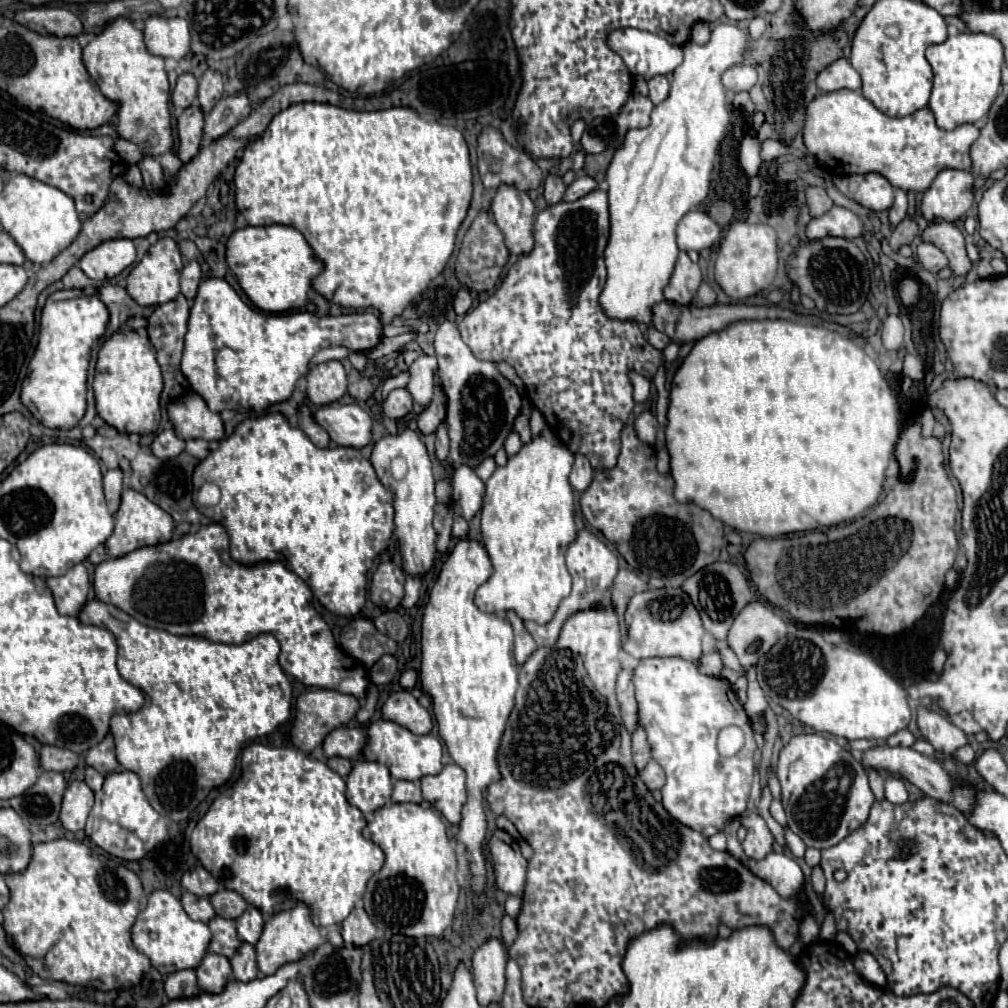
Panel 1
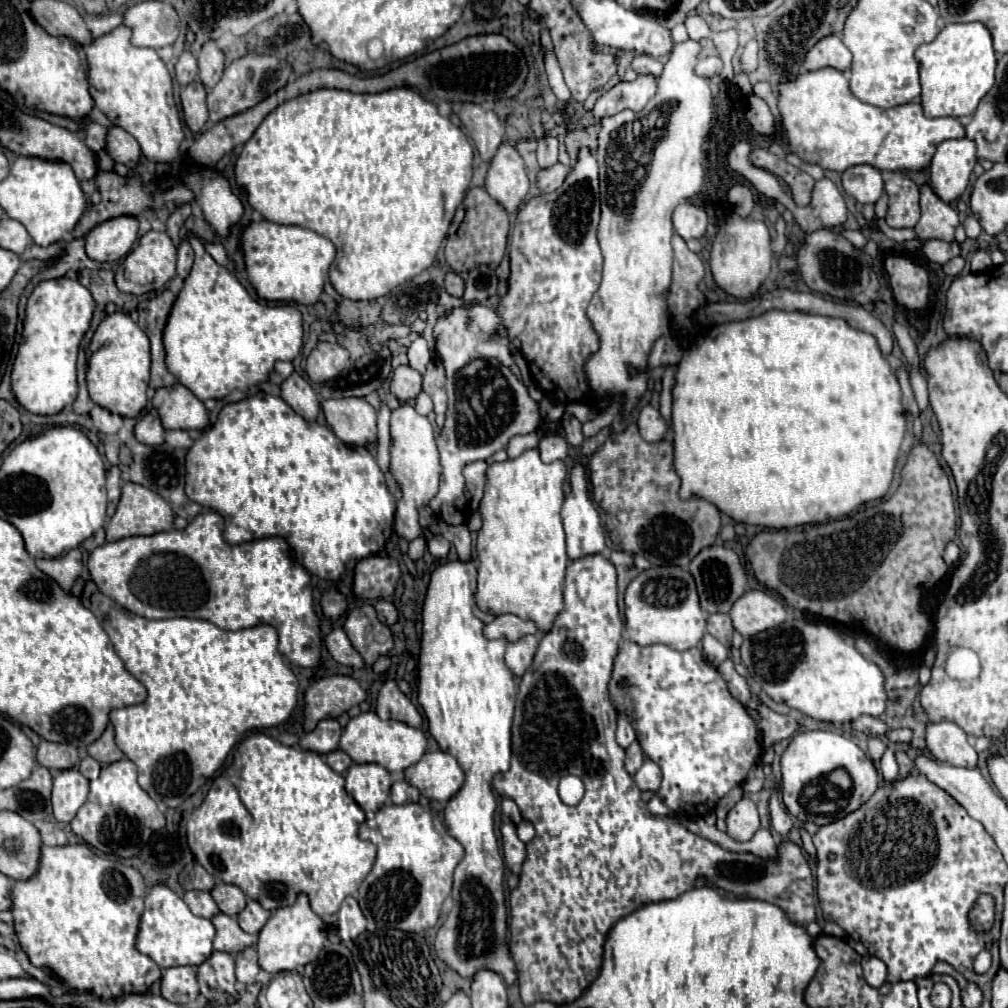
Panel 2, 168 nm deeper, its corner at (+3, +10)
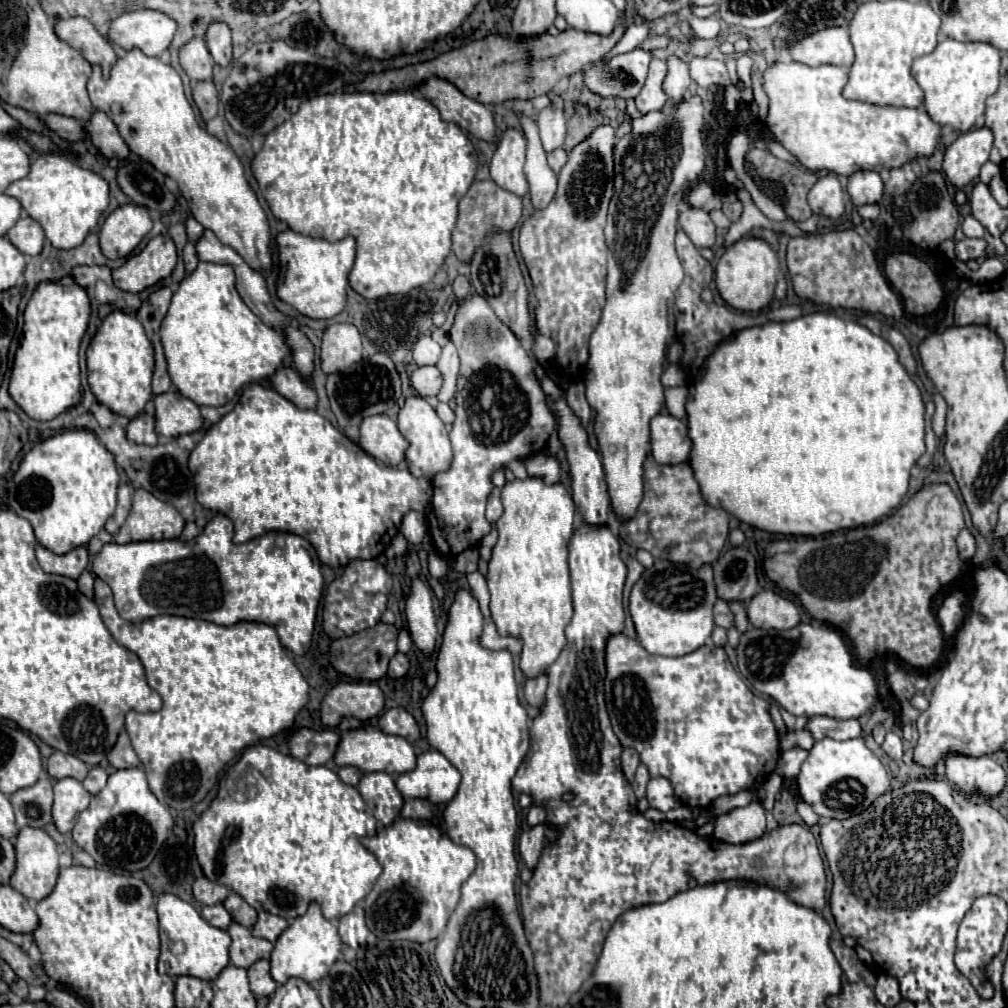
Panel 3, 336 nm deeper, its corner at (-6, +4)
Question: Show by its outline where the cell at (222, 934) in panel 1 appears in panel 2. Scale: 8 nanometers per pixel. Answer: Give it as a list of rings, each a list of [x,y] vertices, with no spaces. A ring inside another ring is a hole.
[[[219,912],[211,918],[211,922],[217,930],[217,934],[213,938],[213,948],[215,950],[221,950],[221,952],[227,952],[227,954],[235,956],[237,952],[255,944],[255,940],[257,940],[257,936],[247,934],[247,932],[241,930],[235,916],[227,916],[227,914]]]

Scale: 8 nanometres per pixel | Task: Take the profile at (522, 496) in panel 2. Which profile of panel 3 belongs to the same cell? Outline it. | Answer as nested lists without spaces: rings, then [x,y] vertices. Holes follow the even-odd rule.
[[[540,478],[508,482],[502,488],[502,504],[504,514],[496,522],[498,542],[486,574],[490,612],[500,636],[522,640],[520,670],[526,678],[536,678],[566,646],[564,628],[572,620],[568,542],[576,508],[562,484],[548,486]]]

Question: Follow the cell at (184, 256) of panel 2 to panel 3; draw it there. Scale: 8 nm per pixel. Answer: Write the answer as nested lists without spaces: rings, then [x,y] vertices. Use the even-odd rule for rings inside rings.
[[[188,242],[184,246],[184,252],[182,252],[182,258],[184,258],[184,266],[186,266],[186,272],[192,272],[196,266],[198,266],[198,256],[196,256],[196,248],[192,242]]]

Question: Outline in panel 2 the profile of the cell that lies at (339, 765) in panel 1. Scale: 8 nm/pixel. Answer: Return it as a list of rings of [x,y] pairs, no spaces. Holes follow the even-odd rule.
[[[339,748],[339,750],[333,750],[333,752],[327,754],[327,764],[331,764],[331,768],[335,768],[335,772],[343,774],[343,772],[349,768],[351,758],[349,758],[347,752],[343,752],[343,750]]]

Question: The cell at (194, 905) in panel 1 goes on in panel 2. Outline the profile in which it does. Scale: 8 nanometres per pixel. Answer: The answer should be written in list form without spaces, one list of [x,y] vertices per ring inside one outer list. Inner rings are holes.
[[[189,890],[189,892],[185,892],[183,900],[185,900],[185,904],[191,908],[191,912],[193,912],[195,916],[211,918],[211,916],[215,916],[215,914],[219,912],[219,908],[217,908],[217,904],[215,904],[215,900],[211,898],[209,892]]]

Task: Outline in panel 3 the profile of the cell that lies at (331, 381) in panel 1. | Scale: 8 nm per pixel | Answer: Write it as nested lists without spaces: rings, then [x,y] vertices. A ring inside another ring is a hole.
[[[332,324],[322,336],[322,370],[324,374],[344,370],[362,358],[362,340],[354,324]]]

